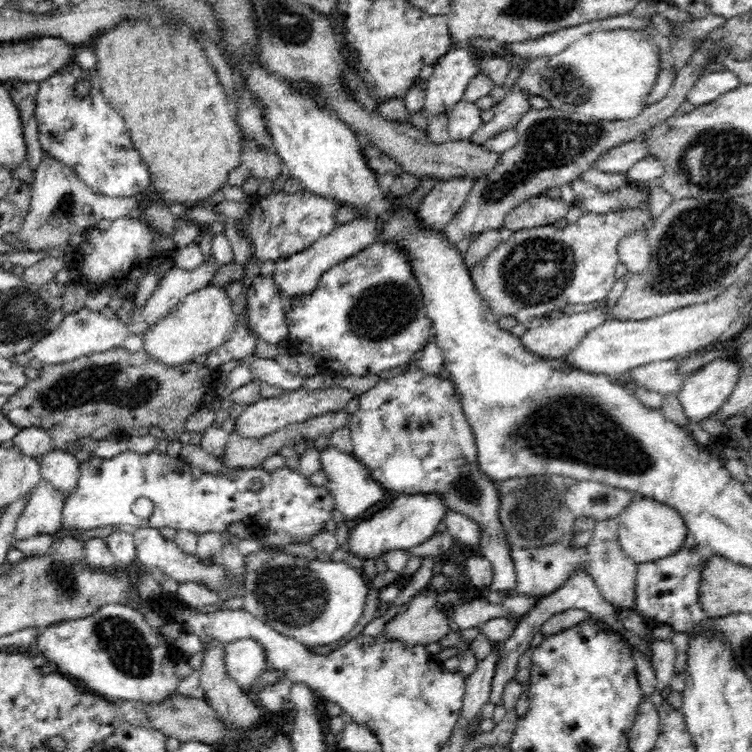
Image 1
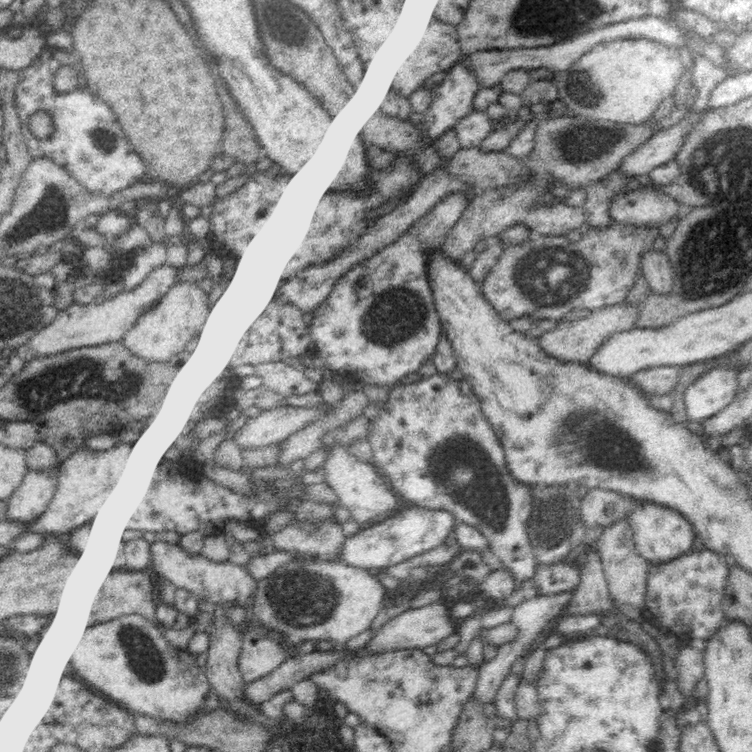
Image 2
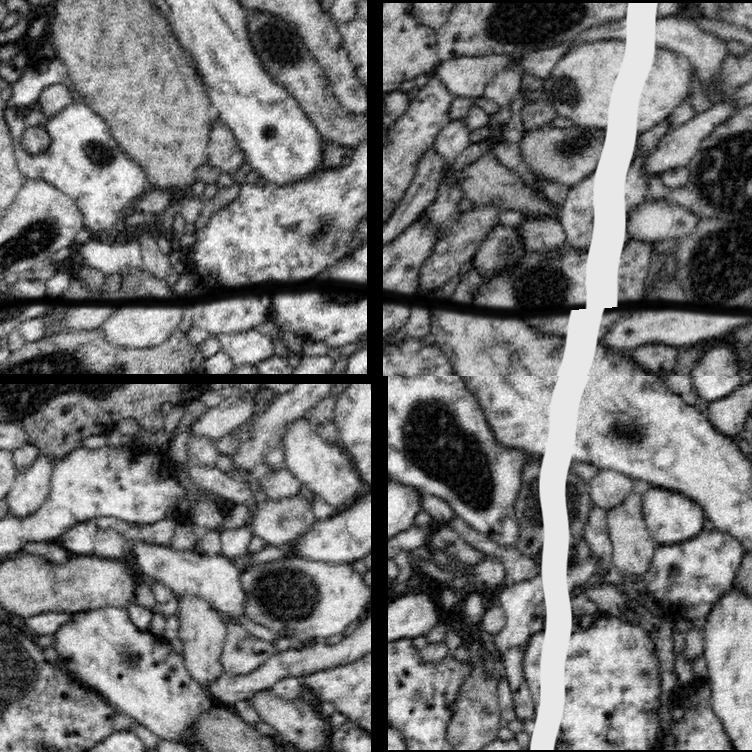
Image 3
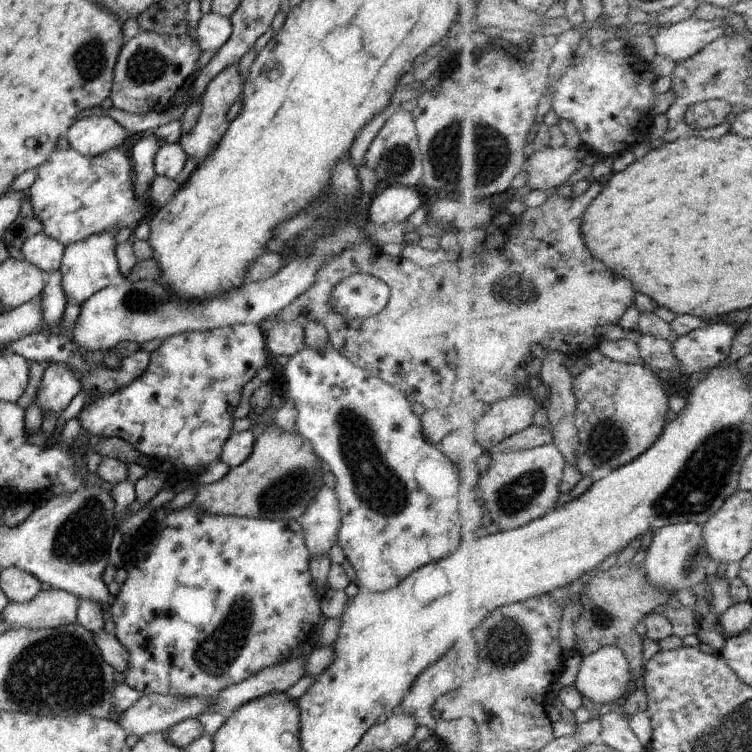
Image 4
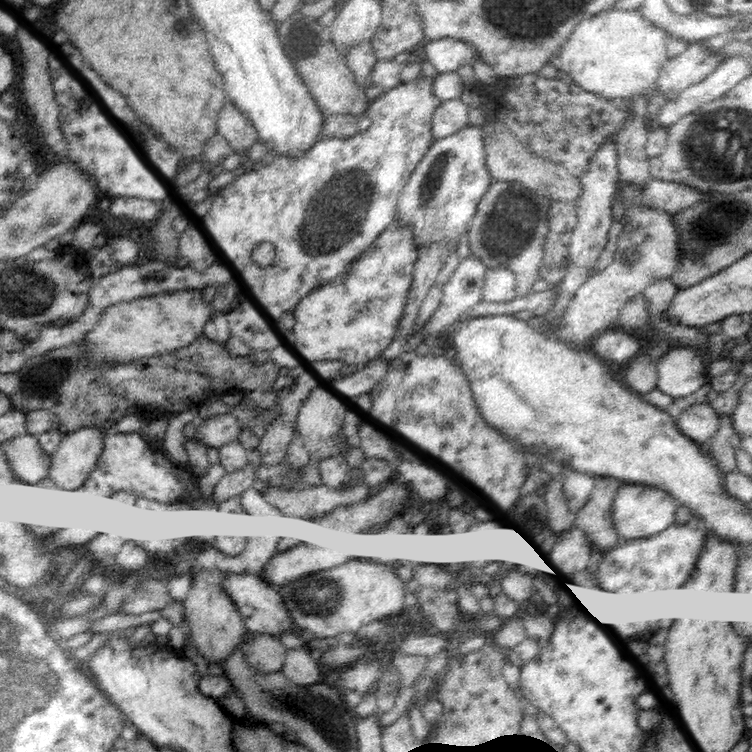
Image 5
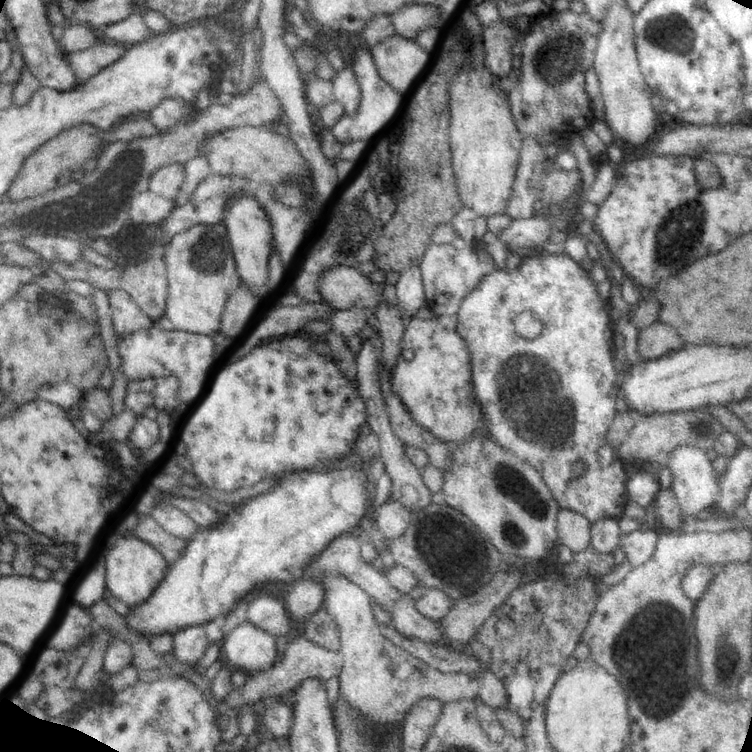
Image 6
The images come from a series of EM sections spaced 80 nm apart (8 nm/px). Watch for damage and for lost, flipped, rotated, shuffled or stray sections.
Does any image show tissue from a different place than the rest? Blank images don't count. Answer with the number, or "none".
4

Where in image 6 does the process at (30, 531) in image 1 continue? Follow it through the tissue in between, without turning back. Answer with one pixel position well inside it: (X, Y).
(407, 67)

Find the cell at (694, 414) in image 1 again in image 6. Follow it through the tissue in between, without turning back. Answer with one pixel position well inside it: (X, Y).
(248, 647)

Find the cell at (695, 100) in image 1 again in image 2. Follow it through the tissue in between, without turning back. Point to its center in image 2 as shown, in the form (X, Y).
(743, 85)

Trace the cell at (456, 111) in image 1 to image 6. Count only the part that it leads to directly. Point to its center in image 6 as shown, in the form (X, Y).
(573, 530)

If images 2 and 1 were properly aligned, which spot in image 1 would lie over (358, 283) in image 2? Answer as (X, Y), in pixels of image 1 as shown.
(344, 275)

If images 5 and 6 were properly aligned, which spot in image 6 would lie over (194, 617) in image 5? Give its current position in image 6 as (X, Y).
(234, 128)

